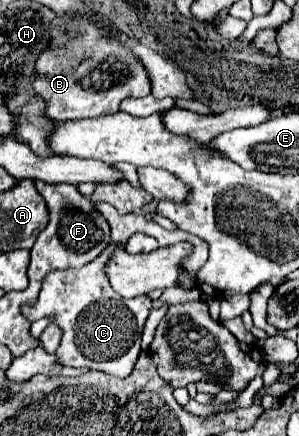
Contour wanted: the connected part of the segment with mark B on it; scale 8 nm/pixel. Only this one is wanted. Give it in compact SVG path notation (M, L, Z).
M55 17L49 47L35 63L33 93L43 99L45 115L53 123L61 123L67 119L117 113L123 99L149 95L151 81L147 79L147 71L143 71L143 63L139 63L123 43L103 39L91 23L67 23L67 19Z

